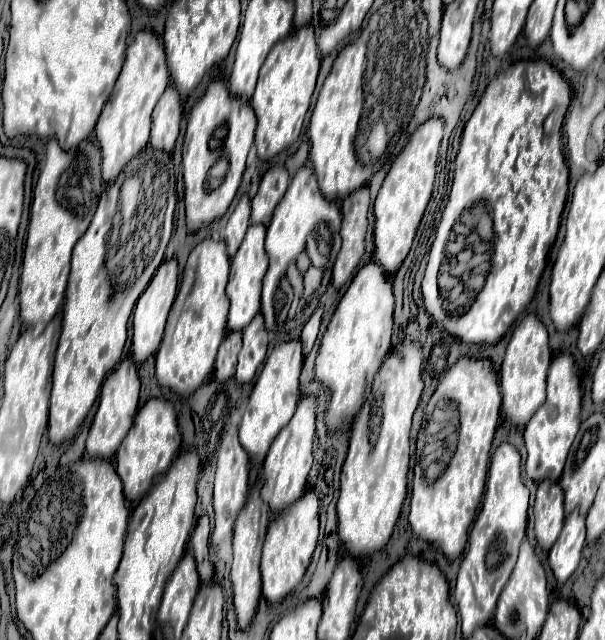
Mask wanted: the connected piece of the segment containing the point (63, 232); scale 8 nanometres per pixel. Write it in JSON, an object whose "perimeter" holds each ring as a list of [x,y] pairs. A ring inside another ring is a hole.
{"perimeter":[[[51,139],[47,143],[45,167],[41,169],[43,175],[39,175],[39,181],[33,189],[31,219],[29,219],[23,269],[21,269],[21,279],[19,279],[19,301],[21,301],[21,323],[25,327],[35,329],[35,333],[39,333],[61,307],[67,277],[69,277],[71,249],[81,239],[81,235],[85,233],[91,221],[89,215],[79,219],[73,213],[65,211],[55,199],[55,187],[57,187],[55,183],[59,181],[59,175],[67,169],[71,159],[73,159],[73,151],[63,151],[57,139]],[[51,179],[55,179],[55,183],[51,183]]]}

